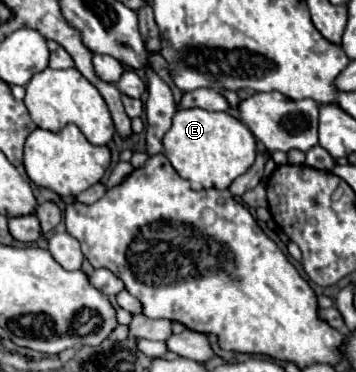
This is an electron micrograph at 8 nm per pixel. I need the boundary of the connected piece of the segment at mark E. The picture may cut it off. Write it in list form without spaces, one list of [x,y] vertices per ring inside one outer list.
[[[201,108],[177,110],[173,124],[163,136],[163,154],[173,168],[191,182],[193,190],[229,188],[235,178],[245,174],[257,156],[257,140],[251,130],[229,112],[209,112]]]

